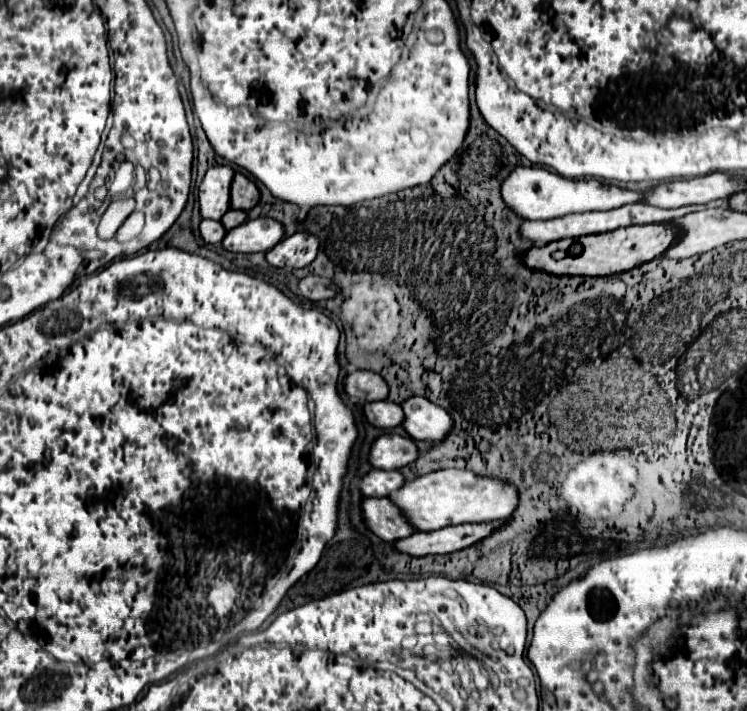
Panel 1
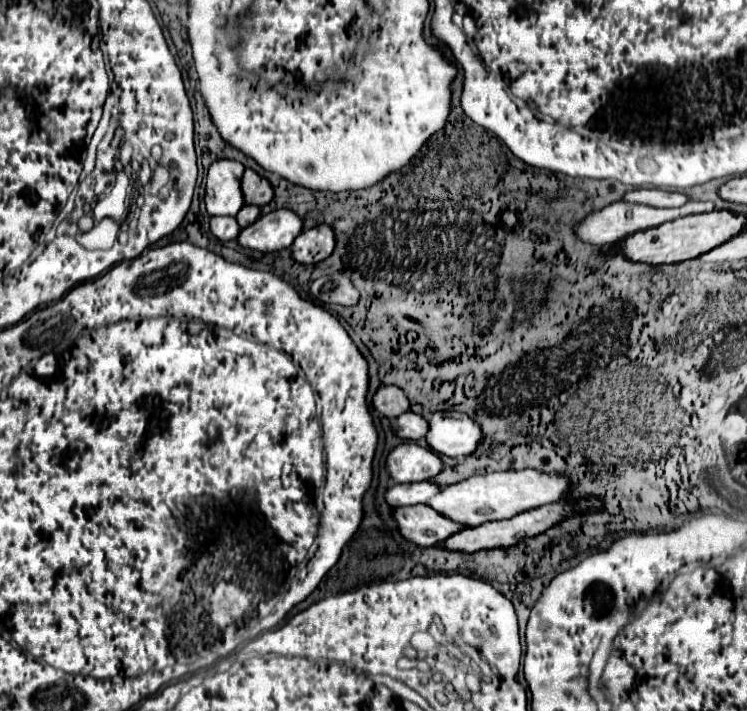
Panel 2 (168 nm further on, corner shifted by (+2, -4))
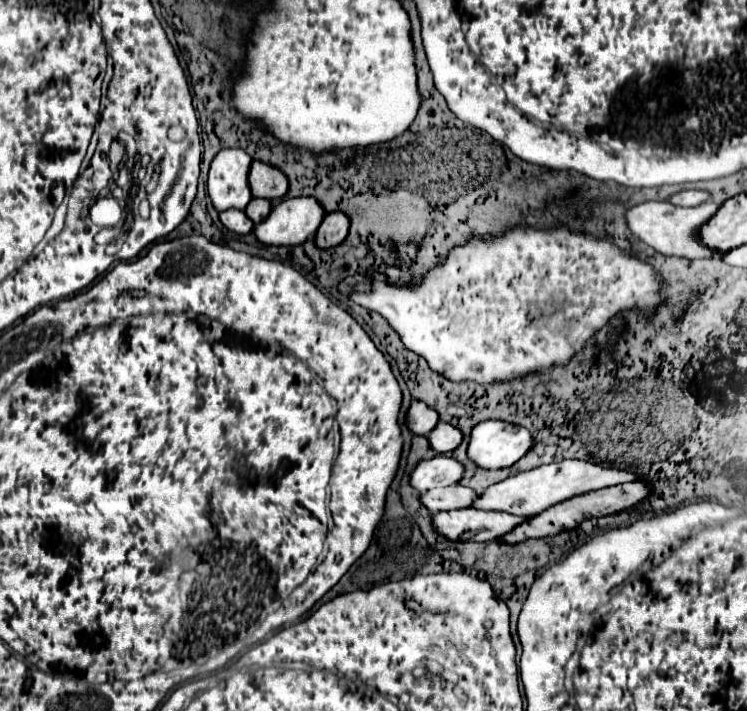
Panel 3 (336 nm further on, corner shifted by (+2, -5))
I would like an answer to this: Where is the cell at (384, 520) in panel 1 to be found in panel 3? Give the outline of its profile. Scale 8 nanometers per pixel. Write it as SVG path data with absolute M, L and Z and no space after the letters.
M449 510L433 514L435 528L449 540L461 542L493 542L503 534L511 532L517 524L527 522L527 518L519 518L507 512L497 510Z

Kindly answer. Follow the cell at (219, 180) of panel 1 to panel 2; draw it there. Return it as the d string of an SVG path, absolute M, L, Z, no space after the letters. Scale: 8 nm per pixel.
M221 159L215 161L205 179L205 207L209 215L235 217L243 207L241 177L245 167L239 161Z

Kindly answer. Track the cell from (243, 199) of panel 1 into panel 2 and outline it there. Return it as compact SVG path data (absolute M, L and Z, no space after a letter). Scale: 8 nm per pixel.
M245 169L243 181L241 181L241 191L243 191L243 197L245 197L247 205L263 207L263 205L267 205L273 199L273 189L271 189L269 181L259 177L251 169Z

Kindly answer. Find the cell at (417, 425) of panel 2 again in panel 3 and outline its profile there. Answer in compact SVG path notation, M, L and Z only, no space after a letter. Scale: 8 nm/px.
M441 422L427 438L429 438L429 442L437 454L453 452L457 446L461 446L465 442L463 432L451 424L445 424L445 422Z

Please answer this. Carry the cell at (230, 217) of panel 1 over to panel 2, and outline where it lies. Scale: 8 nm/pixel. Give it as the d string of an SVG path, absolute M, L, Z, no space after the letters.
M245 205L243 209L239 209L239 213L237 213L235 219L237 219L239 227L245 229L245 227L249 227L257 217L259 217L259 207L255 207L255 205Z

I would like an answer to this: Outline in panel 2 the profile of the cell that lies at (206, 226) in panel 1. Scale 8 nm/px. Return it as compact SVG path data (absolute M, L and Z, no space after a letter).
M211 217L209 221L211 233L221 241L231 241L239 235L239 225L235 223L235 217Z

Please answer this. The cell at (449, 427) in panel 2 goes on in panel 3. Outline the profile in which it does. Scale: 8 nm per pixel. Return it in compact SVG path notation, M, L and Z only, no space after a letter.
M487 420L469 436L469 458L481 468L499 470L519 462L535 446L535 438L523 426Z

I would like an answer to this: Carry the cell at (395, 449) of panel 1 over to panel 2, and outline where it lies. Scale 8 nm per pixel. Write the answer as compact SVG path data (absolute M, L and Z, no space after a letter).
M401 443L387 455L387 473L395 483L427 481L441 469L439 455L417 443Z

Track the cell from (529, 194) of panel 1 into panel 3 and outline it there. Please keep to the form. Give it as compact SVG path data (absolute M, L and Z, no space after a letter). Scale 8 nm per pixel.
M685 190L685 192L679 192L671 198L673 204L677 206L699 206L703 202L707 202L711 198L711 194L707 190Z

